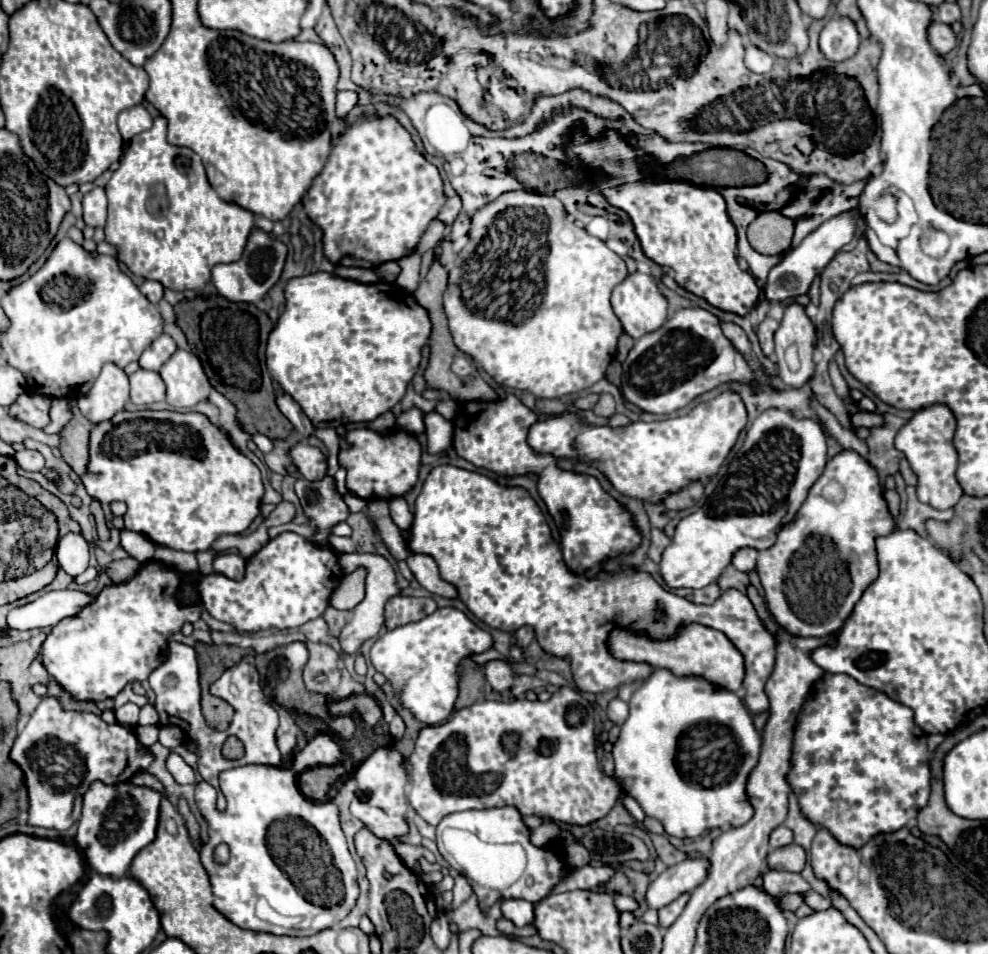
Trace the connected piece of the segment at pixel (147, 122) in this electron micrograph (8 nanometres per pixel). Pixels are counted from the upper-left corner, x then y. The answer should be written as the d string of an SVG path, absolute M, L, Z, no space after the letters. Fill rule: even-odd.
M144 106L128 108L128 110L120 112L120 116L118 116L118 128L120 128L124 142L128 142L132 136L148 130L150 126L152 126L152 116L148 114L148 110Z

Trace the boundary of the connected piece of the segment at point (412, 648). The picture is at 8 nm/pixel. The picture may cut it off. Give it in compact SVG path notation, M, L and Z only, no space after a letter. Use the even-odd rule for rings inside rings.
M442 608L432 616L426 616L420 622L400 626L392 632L380 636L372 650L370 660L372 666L386 676L386 680L400 694L402 704L424 724L442 724L454 710L454 702L458 698L456 686L456 666L464 656L484 652L492 646L492 636L478 628L464 612L454 608ZM426 676L430 680L438 680L432 688L424 690Z

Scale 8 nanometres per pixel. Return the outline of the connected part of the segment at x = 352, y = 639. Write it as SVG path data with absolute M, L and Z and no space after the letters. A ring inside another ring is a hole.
M340 552L338 554L338 564L342 566L344 574L354 572L356 568L366 568L366 598L352 610L352 620L342 628L340 632L340 648L344 654L354 654L358 652L358 648L370 640L378 636L380 626L384 624L384 604L388 602L388 598L398 594L398 586L396 586L396 576L392 566L388 564L386 558L378 556L378 554L360 554L360 552Z

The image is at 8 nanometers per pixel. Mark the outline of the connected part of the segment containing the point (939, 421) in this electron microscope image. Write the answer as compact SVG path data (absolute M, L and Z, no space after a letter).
M932 404L916 410L916 414L896 434L896 448L904 452L906 460L910 462L910 468L918 476L918 486L916 486L918 500L938 510L956 506L956 502L964 494L962 486L956 480L958 456L952 446L954 430L956 430L956 418L952 410L946 404Z

